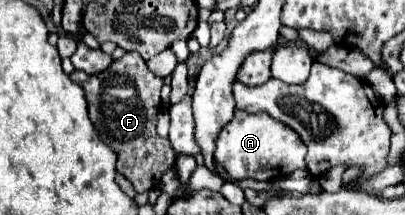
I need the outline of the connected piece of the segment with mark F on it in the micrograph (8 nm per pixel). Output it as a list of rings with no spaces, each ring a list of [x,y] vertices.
[[[132,50],[114,60],[112,66],[102,74],[90,76],[86,72],[74,70],[70,78],[84,88],[90,120],[102,142],[106,142],[118,156],[116,170],[130,180],[136,194],[160,186],[162,176],[174,162],[174,152],[168,138],[160,138],[156,132],[156,114],[162,104],[160,90],[164,86],[164,80],[152,74],[142,56]]]

